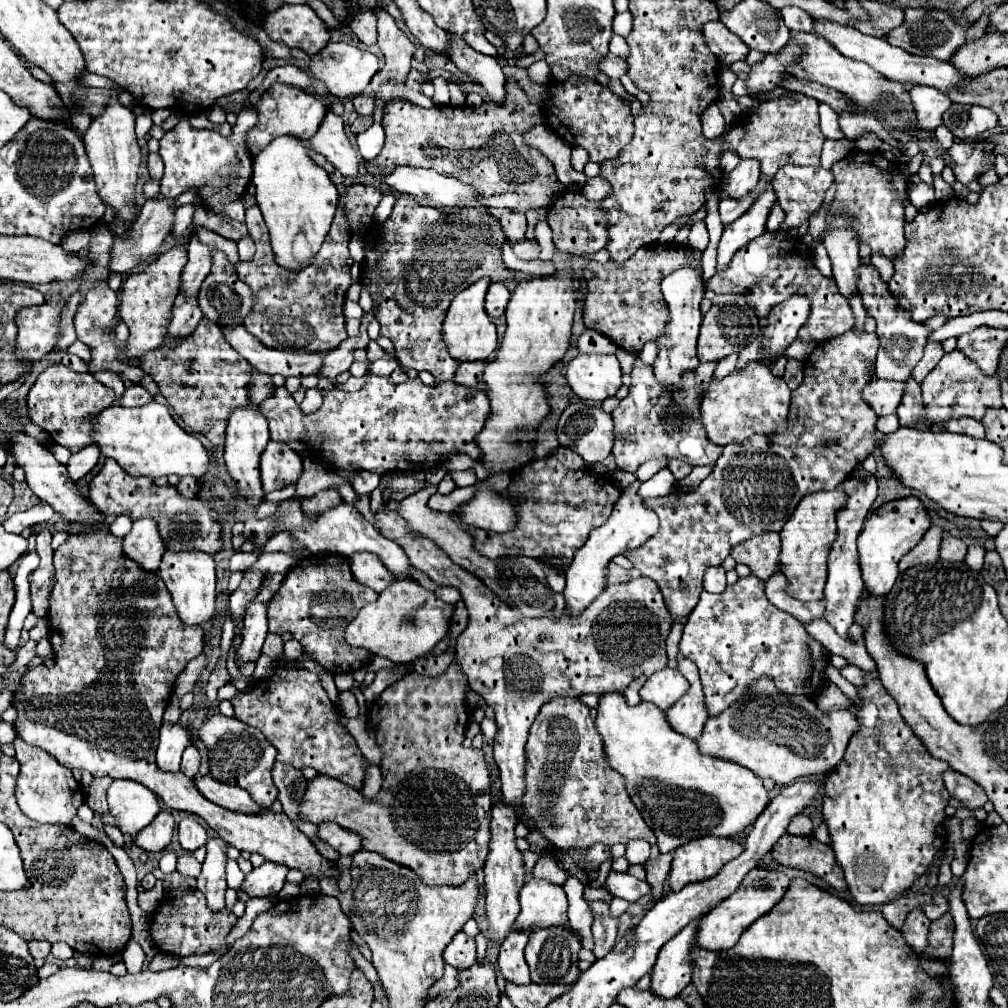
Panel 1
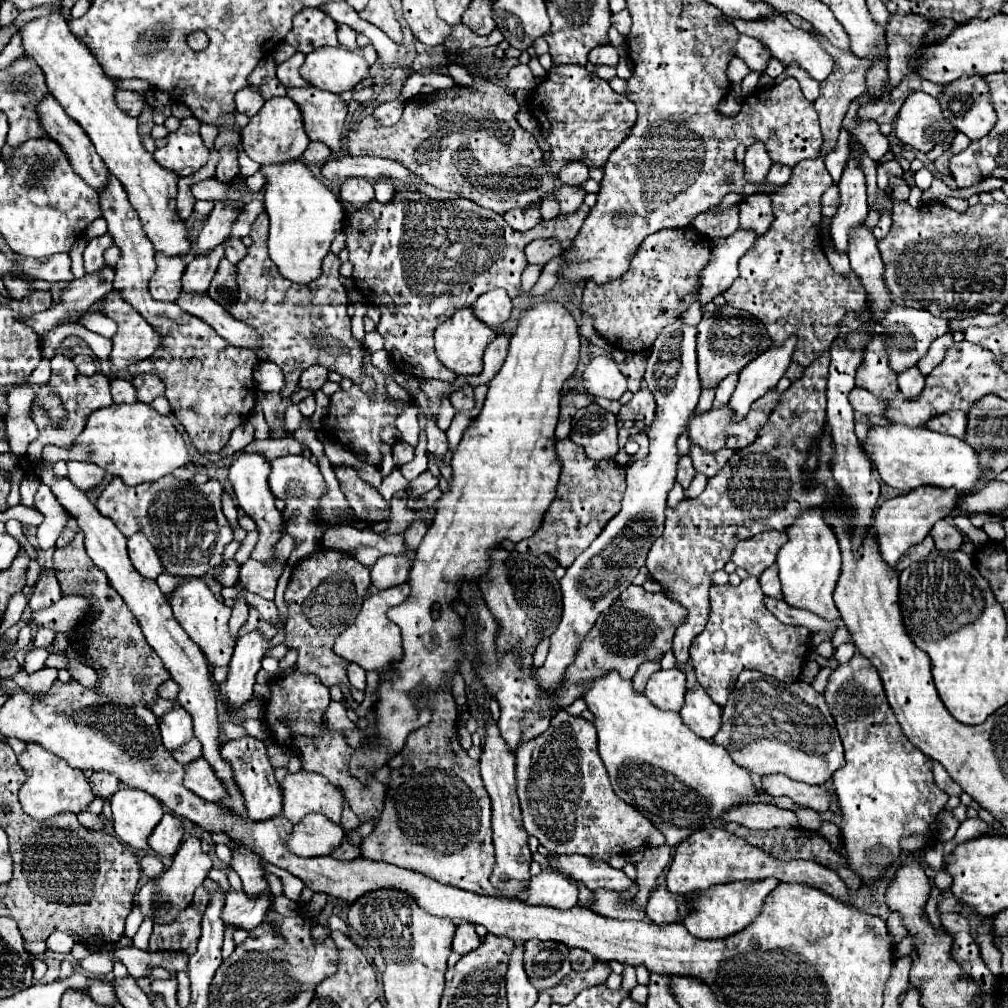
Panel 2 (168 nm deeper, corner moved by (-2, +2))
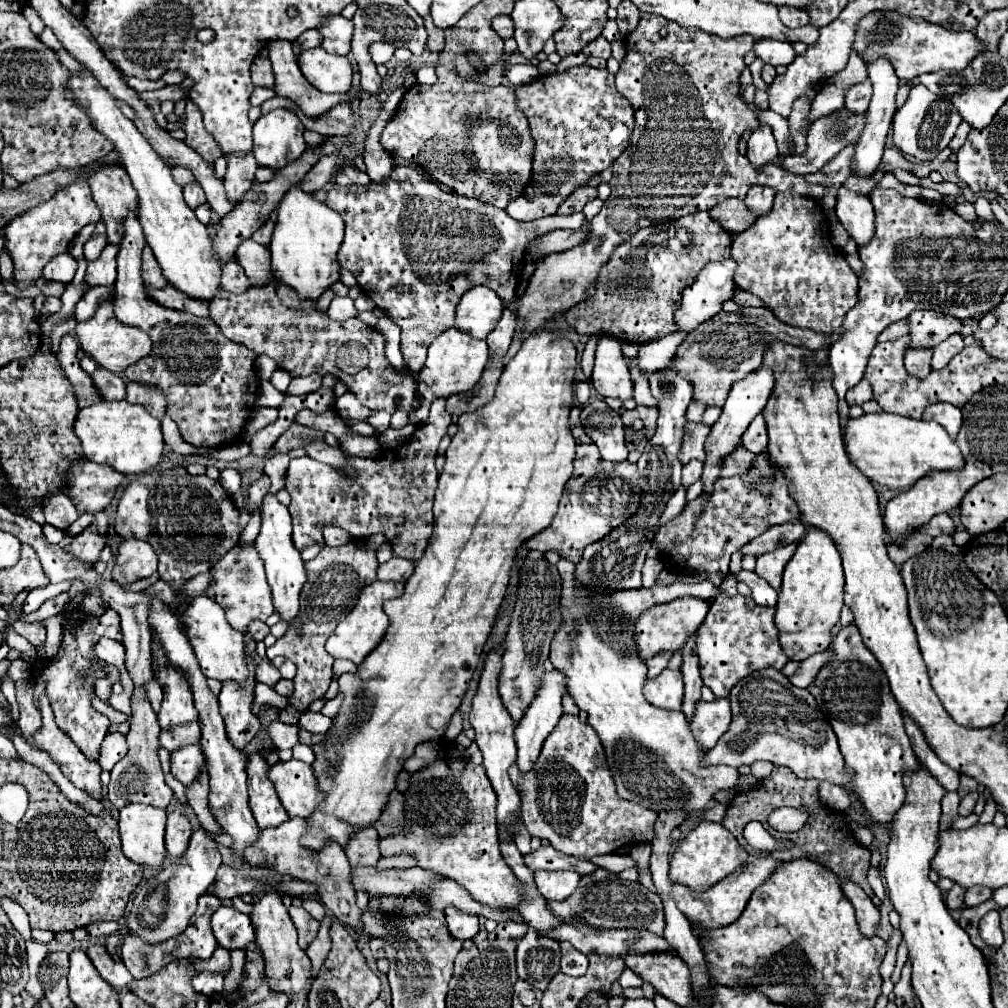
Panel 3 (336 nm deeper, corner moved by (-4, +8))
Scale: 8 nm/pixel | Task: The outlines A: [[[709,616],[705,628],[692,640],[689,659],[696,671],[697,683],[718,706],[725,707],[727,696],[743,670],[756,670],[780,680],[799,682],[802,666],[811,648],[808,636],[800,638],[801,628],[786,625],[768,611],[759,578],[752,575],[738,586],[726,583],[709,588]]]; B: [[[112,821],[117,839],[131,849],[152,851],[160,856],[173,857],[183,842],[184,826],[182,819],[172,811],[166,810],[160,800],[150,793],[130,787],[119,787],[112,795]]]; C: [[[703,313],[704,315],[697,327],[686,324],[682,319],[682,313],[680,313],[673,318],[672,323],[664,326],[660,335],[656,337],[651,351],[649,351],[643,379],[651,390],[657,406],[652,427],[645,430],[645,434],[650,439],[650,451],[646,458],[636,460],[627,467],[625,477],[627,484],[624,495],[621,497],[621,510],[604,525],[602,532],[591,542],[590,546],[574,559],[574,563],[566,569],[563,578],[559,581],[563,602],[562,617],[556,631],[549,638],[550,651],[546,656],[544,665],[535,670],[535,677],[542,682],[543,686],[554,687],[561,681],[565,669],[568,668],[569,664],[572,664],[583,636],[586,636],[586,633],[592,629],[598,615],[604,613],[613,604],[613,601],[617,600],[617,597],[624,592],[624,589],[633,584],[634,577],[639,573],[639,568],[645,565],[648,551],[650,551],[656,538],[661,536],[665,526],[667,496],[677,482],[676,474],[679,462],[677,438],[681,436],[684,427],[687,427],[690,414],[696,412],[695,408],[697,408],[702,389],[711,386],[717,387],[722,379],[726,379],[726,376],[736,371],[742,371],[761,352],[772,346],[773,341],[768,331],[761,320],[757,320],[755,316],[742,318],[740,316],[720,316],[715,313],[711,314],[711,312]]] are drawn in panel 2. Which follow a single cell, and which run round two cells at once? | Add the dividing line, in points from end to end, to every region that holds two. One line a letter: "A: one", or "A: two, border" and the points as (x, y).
A: one
B: two, border (166, 810), (147, 836), (147, 843), (151, 850)
C: two, border (697, 327), (695, 345), (696, 367), (702, 388)

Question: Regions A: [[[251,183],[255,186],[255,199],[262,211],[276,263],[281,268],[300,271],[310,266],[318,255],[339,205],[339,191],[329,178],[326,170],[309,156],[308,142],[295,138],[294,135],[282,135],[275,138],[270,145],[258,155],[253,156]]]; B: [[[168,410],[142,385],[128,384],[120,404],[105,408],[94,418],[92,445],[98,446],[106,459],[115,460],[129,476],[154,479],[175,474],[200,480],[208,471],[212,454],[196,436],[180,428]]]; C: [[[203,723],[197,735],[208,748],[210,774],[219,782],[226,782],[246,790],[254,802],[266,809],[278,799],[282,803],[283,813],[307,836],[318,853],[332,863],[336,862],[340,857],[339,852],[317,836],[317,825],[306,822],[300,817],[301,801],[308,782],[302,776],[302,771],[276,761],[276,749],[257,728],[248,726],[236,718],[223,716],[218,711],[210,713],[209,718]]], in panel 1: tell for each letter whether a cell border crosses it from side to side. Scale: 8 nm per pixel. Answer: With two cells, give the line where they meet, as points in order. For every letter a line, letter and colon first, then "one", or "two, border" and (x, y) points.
A: one
B: two, border (153, 400), (131, 407), (118, 405)
C: two, border (277, 761), (271, 768), (271, 779), (276, 788), (277, 798)

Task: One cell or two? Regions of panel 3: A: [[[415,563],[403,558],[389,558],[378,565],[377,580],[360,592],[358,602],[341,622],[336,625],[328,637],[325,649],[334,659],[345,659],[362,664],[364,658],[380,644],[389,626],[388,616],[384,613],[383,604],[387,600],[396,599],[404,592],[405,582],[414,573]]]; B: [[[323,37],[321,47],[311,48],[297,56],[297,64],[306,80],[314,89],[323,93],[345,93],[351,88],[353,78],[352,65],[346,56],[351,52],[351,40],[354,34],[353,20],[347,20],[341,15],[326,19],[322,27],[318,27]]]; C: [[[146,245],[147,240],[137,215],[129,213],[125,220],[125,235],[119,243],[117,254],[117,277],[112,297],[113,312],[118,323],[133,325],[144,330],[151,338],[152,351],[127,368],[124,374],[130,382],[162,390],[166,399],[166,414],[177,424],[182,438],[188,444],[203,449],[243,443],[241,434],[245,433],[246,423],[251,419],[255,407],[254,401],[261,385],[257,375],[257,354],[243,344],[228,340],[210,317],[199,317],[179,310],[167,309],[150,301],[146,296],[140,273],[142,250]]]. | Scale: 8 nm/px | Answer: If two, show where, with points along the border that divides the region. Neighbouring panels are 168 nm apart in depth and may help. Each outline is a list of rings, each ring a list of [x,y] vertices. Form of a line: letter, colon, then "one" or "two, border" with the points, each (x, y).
A: two, border (377, 579), (391, 580), (404, 583)
B: two, border (320, 47), (323, 47), (330, 53), (345, 56)
C: one

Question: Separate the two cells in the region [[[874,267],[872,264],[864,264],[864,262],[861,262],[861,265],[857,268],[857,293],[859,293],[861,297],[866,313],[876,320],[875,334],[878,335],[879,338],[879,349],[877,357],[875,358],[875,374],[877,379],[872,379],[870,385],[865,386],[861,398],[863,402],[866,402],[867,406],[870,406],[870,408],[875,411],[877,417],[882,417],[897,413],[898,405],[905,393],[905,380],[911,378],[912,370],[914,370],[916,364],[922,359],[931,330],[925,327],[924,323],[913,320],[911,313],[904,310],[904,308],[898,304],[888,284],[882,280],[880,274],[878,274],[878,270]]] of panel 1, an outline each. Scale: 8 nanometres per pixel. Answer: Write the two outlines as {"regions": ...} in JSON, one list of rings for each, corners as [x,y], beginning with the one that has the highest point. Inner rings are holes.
{"regions":[[[[864,262],[858,266],[857,293],[861,297],[866,313],[876,320],[875,334],[879,338],[879,349],[875,358],[875,374],[877,379],[905,381],[911,378],[912,370],[922,359],[931,330],[925,327],[924,323],[913,320],[911,313],[898,304],[888,284],[882,280],[874,267]]],[[[872,379],[870,385],[865,386],[861,398],[877,417],[888,416],[897,413],[905,388],[906,381]]]]}

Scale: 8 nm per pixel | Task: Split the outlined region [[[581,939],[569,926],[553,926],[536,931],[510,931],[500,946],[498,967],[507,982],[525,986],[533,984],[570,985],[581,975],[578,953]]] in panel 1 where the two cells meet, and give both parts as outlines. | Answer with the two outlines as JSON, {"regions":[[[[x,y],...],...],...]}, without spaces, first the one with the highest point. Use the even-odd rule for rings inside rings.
{"regions":[[[[553,926],[536,931],[529,931],[525,947],[525,959],[533,984],[570,985],[581,975],[578,968],[578,953],[583,948],[581,939],[569,926]]],[[[510,931],[500,946],[498,967],[507,982],[518,986],[530,985],[531,974],[525,959],[525,947],[529,939],[527,931]]]]}

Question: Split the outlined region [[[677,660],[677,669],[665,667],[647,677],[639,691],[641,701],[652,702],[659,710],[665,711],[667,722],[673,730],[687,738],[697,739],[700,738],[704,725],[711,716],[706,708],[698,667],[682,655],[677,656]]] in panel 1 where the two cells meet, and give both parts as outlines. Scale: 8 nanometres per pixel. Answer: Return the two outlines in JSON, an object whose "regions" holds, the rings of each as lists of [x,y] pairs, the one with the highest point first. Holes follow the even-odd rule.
{"regions":[[[[682,655],[677,656],[677,660],[679,665],[677,670],[690,680],[690,687],[676,704],[665,710],[667,722],[679,734],[697,739],[700,738],[704,725],[711,716],[706,708],[698,667]]],[[[662,668],[647,677],[639,691],[641,701],[652,702],[662,711],[669,710],[689,690],[689,681],[675,668]]]]}

